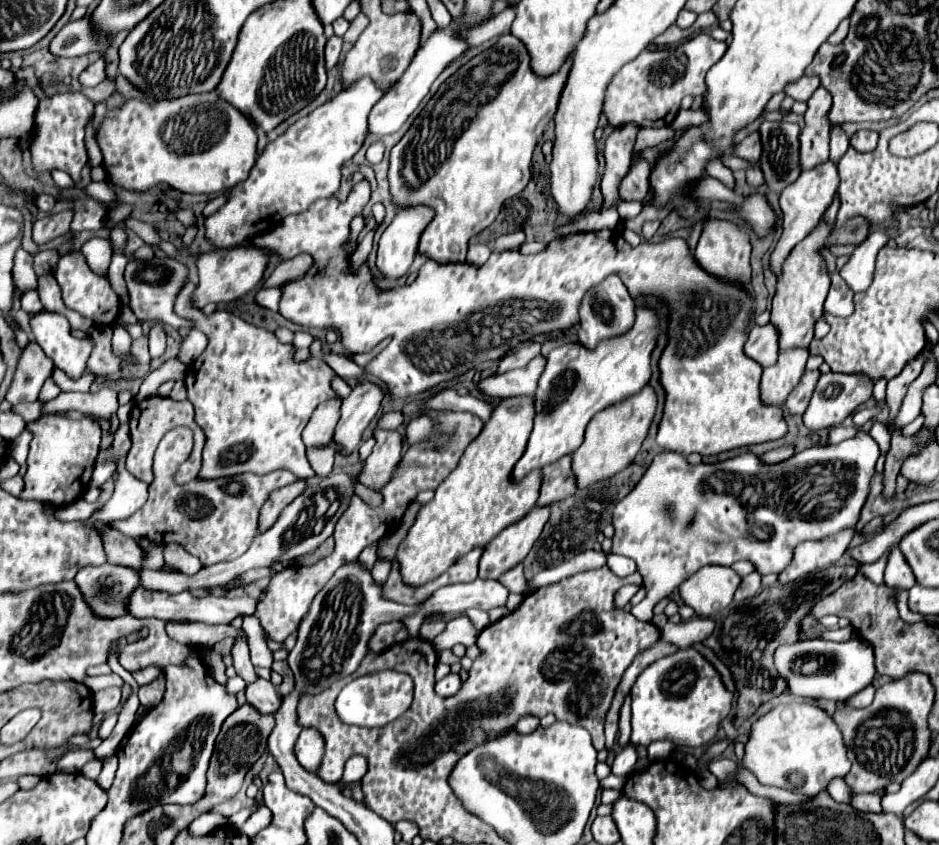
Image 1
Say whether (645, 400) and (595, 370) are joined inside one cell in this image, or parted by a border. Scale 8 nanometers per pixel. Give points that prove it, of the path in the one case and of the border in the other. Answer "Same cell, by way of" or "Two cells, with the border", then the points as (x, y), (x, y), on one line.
Two cells, with the border (575, 451), (581, 446), (586, 428), (597, 413), (613, 406), (615, 403), (624, 401), (626, 398), (629, 398), (629, 395), (637, 394), (648, 385)

